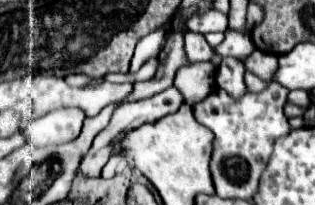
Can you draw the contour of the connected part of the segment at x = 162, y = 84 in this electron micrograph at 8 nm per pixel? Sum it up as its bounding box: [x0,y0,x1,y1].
[126,24,190,102]

